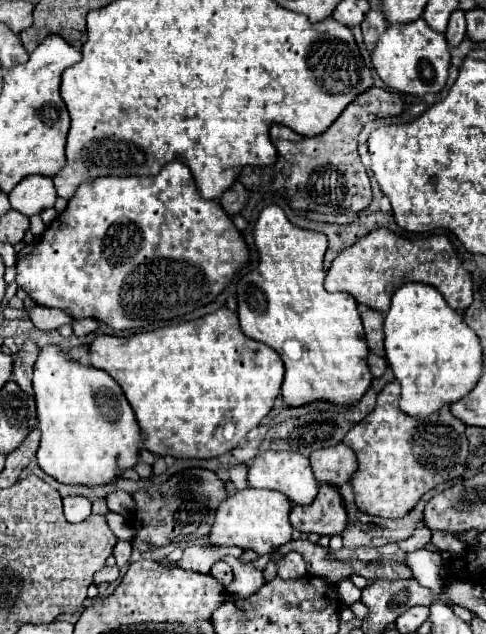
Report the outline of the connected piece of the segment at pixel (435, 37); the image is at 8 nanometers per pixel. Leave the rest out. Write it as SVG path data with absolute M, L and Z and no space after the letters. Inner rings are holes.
M423 18L407 24L389 24L381 40L377 40L375 50L371 52L371 62L379 78L393 90L423 96L427 92L439 94L447 84L447 68L451 56L447 52L447 42L443 32L433 30Z

